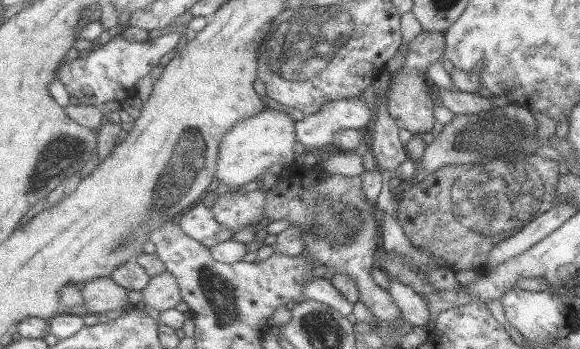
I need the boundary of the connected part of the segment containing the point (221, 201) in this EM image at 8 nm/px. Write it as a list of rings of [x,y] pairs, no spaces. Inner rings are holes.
[[[293,162],[290,164],[284,175],[279,175],[276,183],[272,185],[272,187],[268,189],[257,188],[253,191],[243,191],[242,189],[236,189],[235,192],[230,192],[229,189],[226,191],[221,192],[219,196],[216,196],[213,200],[213,205],[209,208],[212,211],[214,220],[225,226],[228,230],[232,232],[236,232],[242,228],[244,228],[247,224],[256,224],[258,221],[262,220],[263,218],[268,218],[269,221],[275,221],[278,219],[286,219],[291,226],[296,225],[300,230],[300,240],[302,240],[302,244],[304,244],[305,250],[304,255],[309,257],[311,260],[314,260],[318,265],[326,265],[328,266],[329,270],[332,273],[340,273],[340,274],[347,274],[348,276],[352,277],[352,280],[357,284],[358,292],[359,292],[359,301],[363,302],[366,305],[366,308],[371,310],[371,313],[375,318],[378,320],[383,320],[384,322],[392,322],[397,318],[401,318],[400,309],[394,304],[393,298],[388,294],[386,289],[382,289],[380,286],[376,285],[374,281],[372,281],[372,277],[370,277],[370,267],[372,266],[373,262],[376,262],[375,257],[375,250],[376,247],[380,247],[380,232],[379,232],[379,224],[380,224],[380,216],[381,211],[376,208],[376,204],[374,202],[368,202],[364,195],[361,193],[360,190],[360,179],[358,176],[340,176],[337,175],[335,177],[332,176],[332,179],[329,180],[328,175],[321,170],[316,170],[314,166],[312,167],[305,167],[298,162]]]

